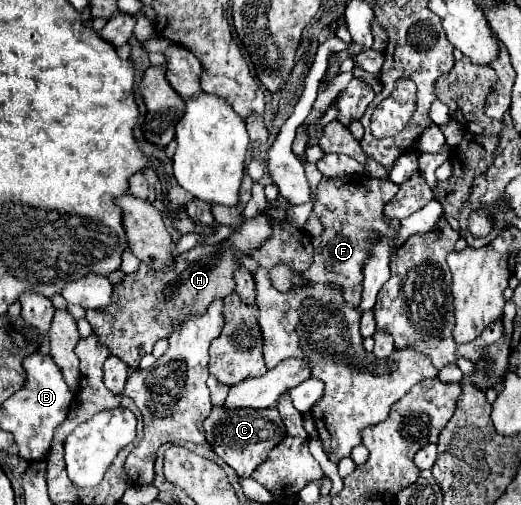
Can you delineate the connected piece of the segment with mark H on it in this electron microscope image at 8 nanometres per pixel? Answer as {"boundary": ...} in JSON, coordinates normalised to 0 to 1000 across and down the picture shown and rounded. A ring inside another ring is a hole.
{"boundary":[[[499,422],[488,434],[464,442],[464,450],[418,485],[372,489],[334,513],[330,533],[296,533],[269,521],[265,537],[242,545],[234,560],[219,564],[219,584],[207,608],[165,616],[180,659],[196,679],[211,687],[215,703],[226,703],[246,727],[261,731],[265,715],[292,699],[303,671],[326,663],[338,640],[365,624],[388,624],[411,592],[430,592],[449,576],[449,537],[461,529],[449,513],[453,501],[472,501],[495,493],[503,477],[518,469],[518,426]]]}

